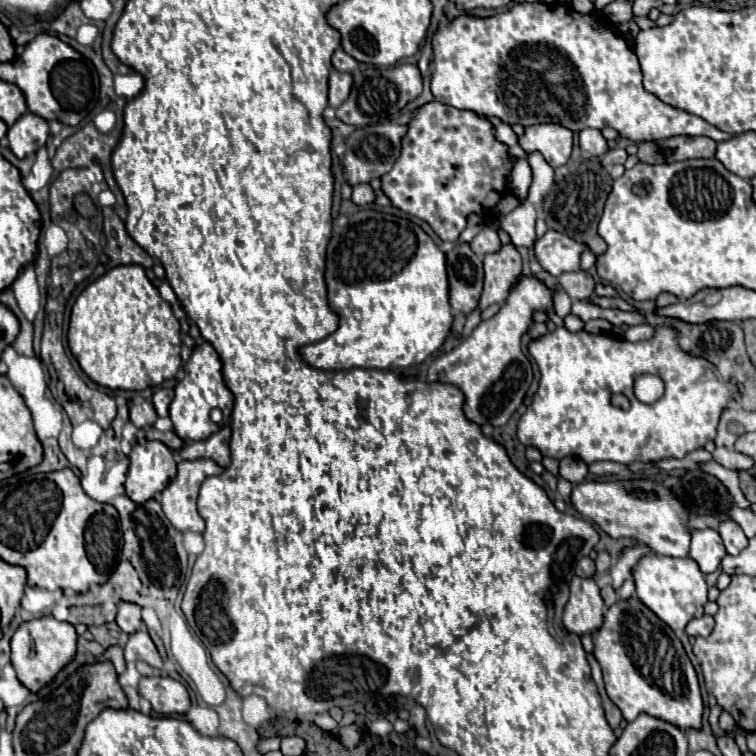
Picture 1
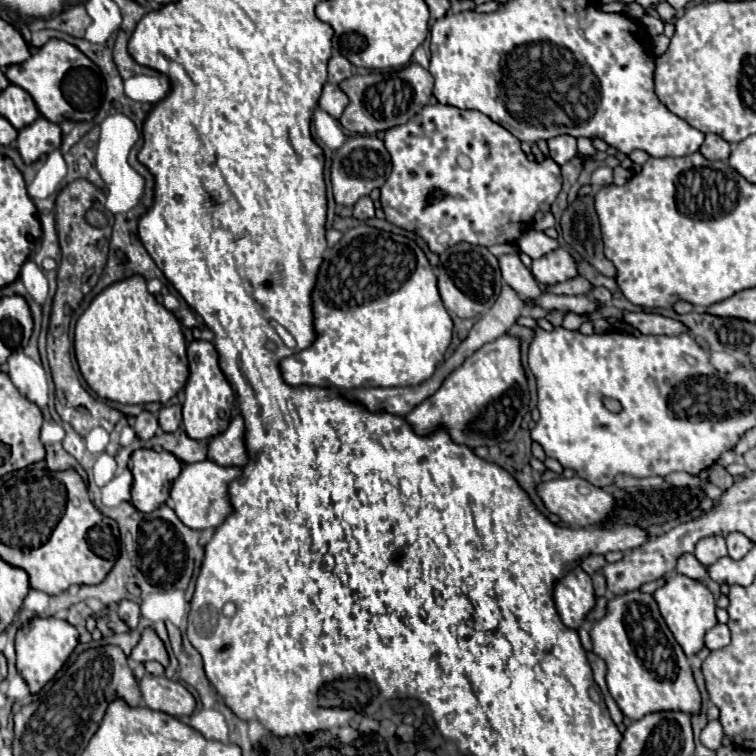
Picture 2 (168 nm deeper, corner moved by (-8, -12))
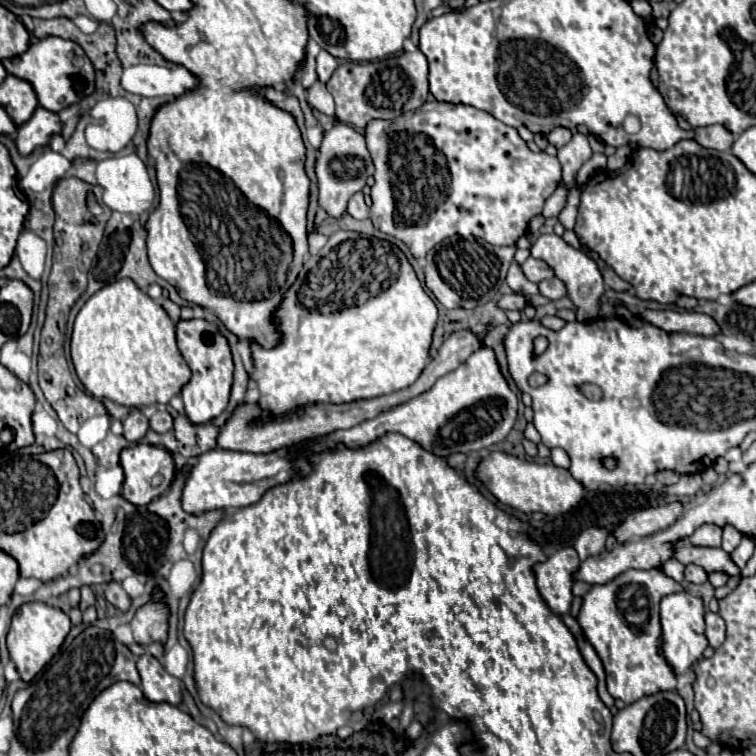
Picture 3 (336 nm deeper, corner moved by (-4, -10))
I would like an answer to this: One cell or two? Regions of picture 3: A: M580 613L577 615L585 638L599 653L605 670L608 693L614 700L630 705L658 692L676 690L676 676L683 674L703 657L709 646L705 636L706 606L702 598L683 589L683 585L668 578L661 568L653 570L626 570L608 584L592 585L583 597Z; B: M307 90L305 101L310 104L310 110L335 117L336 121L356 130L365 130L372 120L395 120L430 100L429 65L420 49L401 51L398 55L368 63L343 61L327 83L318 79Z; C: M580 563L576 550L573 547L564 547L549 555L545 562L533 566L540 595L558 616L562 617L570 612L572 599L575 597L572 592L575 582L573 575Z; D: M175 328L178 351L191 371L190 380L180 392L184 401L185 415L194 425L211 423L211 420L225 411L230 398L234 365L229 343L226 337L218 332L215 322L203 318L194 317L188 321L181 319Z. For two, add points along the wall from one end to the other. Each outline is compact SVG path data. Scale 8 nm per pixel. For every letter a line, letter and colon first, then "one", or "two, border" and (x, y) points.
A: two, border (683, 589), (667, 593), (658, 604), (661, 653), (676, 675)
B: two, border (326, 83), (326, 89), (334, 100), (335, 116)
C: one
D: one

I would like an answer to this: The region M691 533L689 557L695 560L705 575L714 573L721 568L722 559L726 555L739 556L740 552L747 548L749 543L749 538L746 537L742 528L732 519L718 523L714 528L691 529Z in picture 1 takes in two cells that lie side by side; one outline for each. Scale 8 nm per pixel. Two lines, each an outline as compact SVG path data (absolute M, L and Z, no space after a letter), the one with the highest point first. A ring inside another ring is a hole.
M732 519L716 524L716 529L723 540L727 555L739 556L744 548L748 547L749 538L746 537L742 528Z
M716 527L691 529L689 557L693 558L703 574L716 572L727 555L723 540Z

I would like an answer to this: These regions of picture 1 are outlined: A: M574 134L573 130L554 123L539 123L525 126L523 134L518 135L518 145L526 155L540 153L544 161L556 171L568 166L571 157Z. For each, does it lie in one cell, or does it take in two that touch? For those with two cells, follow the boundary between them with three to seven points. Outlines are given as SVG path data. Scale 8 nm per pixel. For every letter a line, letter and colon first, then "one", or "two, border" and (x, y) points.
A: one

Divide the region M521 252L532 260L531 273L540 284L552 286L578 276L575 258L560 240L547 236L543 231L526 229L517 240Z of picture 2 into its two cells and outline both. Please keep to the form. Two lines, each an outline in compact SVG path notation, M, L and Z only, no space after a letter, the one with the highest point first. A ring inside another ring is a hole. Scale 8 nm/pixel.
M532 226L520 235L520 239L517 240L516 244L521 249L521 252L524 252L533 261L545 254L554 252L561 246L560 240L555 240L547 236L543 231L533 229Z
M561 245L554 252L545 254L533 261L531 273L540 284L552 286L578 276L575 258L572 258L566 246Z

